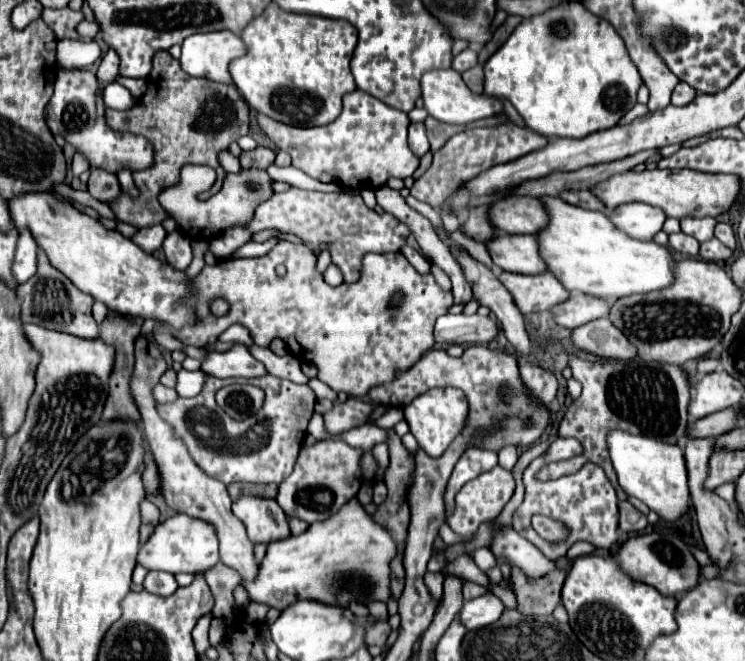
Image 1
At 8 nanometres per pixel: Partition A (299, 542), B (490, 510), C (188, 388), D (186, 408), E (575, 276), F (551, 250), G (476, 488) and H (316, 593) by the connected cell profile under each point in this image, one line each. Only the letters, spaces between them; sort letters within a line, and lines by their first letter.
A H
B G
C
D
E F

